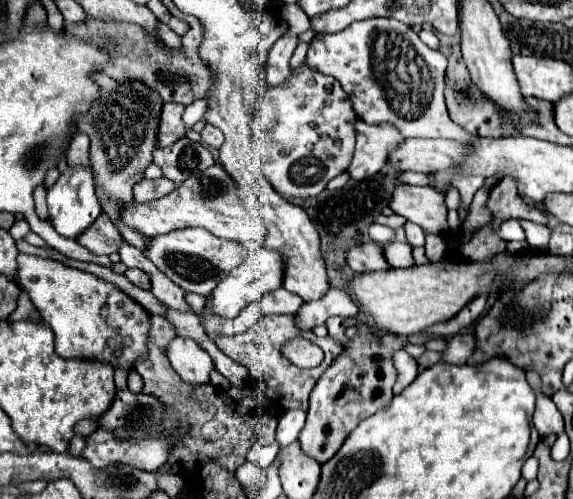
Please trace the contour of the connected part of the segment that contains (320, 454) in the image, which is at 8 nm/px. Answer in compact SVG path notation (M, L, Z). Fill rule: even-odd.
M358 326L358 338L344 350L344 356L328 368L326 376L316 382L310 396L310 408L306 426L302 428L298 442L306 456L318 464L326 464L344 444L348 434L368 416L384 410L392 400L392 386L396 382L396 370L392 354L402 348L402 338L392 334L372 332L368 326Z

